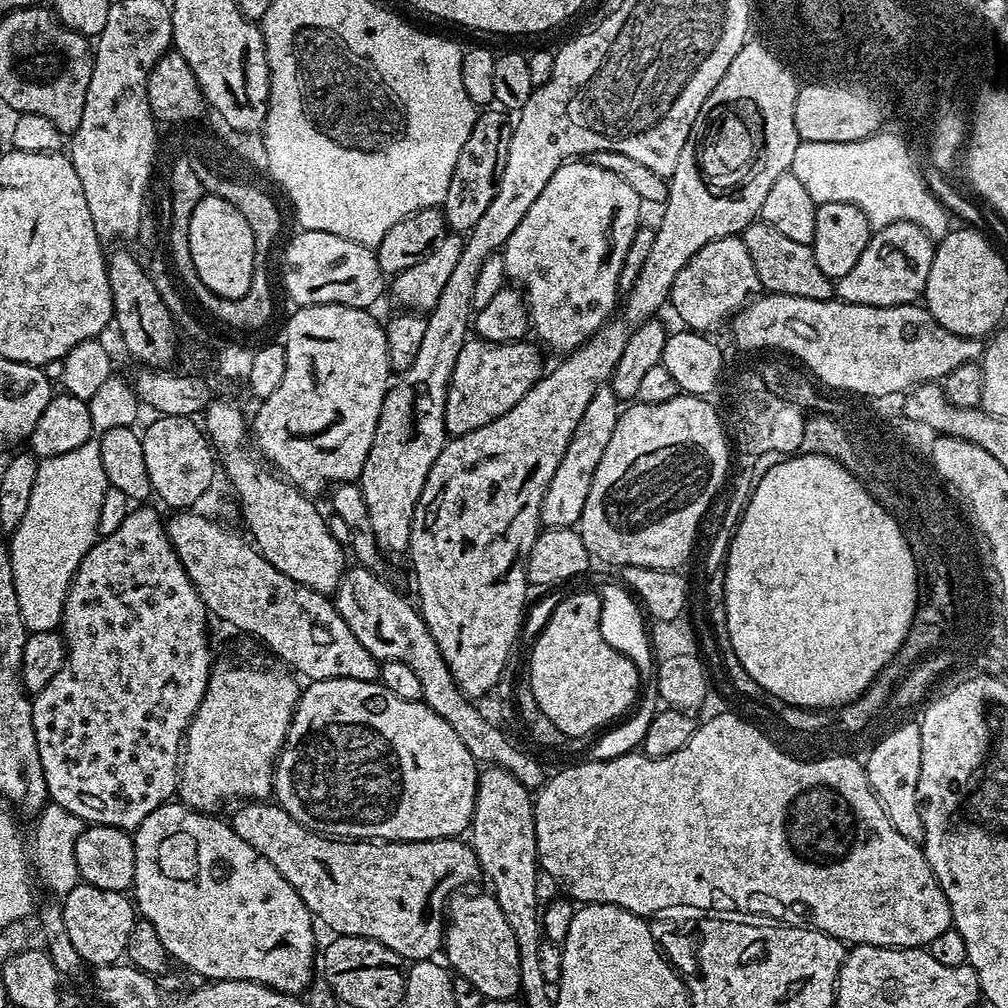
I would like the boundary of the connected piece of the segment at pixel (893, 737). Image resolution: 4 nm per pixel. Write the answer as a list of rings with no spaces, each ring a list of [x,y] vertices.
[[[905,722],[892,732],[877,739],[867,753],[866,771],[868,781],[882,806],[882,810],[890,818],[894,830],[906,838],[920,842],[924,839],[922,814],[919,810],[918,774],[922,770],[922,746],[920,745],[920,725],[916,722]]]

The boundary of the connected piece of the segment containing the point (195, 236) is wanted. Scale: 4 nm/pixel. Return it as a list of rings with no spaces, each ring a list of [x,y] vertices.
[[[205,195],[190,216],[189,228],[190,255],[198,277],[222,298],[242,298],[250,290],[254,270],[258,266],[258,249],[254,246],[254,234],[242,214],[238,214],[235,204],[226,198]]]

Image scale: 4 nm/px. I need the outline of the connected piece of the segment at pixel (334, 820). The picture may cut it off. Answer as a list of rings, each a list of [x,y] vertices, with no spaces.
[[[330,678],[329,680],[311,681],[301,691],[300,700],[292,715],[292,725],[288,731],[287,743],[290,745],[281,751],[276,762],[276,773],[272,776],[272,790],[275,803],[290,814],[302,826],[309,830],[333,838],[350,840],[443,840],[456,838],[469,831],[474,802],[476,801],[476,782],[478,779],[478,761],[462,746],[462,738],[454,734],[454,726],[446,722],[423,699],[407,700],[390,694],[384,685],[376,680],[355,680],[354,678]]]

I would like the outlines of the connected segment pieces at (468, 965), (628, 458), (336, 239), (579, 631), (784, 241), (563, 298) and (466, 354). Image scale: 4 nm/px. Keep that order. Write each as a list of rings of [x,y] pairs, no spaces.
[[[491,894],[459,896],[451,901],[446,912],[442,952],[448,955],[447,967],[455,975],[468,979],[486,1000],[513,999],[520,992],[518,942],[514,942],[514,930],[510,930],[506,914],[502,914]]]
[[[681,394],[670,398],[670,402],[661,404],[641,404],[632,402],[621,411],[614,426],[614,434],[610,434],[610,442],[606,445],[606,451],[602,454],[602,462],[598,462],[598,470],[594,470],[594,482],[590,486],[590,494],[586,494],[586,506],[582,506],[582,518],[578,525],[578,531],[582,542],[586,546],[589,557],[601,560],[604,564],[620,564],[624,568],[630,566],[646,566],[647,568],[671,568],[679,569],[680,564],[688,560],[692,552],[692,543],[696,540],[696,531],[700,528],[700,519],[704,511],[713,507],[714,501],[721,491],[721,472],[730,465],[730,457],[724,453],[724,441],[728,436],[721,438],[720,430],[717,427],[722,421],[721,414],[716,413],[711,399],[702,396],[690,396]]]
[[[300,230],[297,231],[297,236],[288,244],[288,249],[284,252],[284,288],[288,291],[288,296],[293,300],[293,305],[303,306],[306,304],[341,304],[342,306],[354,306],[355,308],[373,307],[372,303],[379,298],[380,295],[385,295],[386,292],[386,277],[384,271],[378,266],[376,261],[376,253],[371,248],[367,248],[365,244],[358,242],[350,242],[346,238],[342,238],[338,234],[326,234],[322,230]]]
[[[595,591],[576,592],[573,596],[566,597],[549,614],[548,621],[545,622],[544,629],[541,630],[532,650],[532,661],[528,664],[526,682],[533,688],[532,693],[542,714],[546,714],[546,718],[550,718],[554,726],[565,729],[569,737],[584,736],[592,731],[595,733],[619,721],[637,703],[638,693],[641,691],[642,679],[633,662],[618,650],[614,650],[610,643],[602,638],[599,610],[600,597]]]
[[[753,222],[744,229],[742,239],[746,250],[750,250],[750,262],[758,270],[761,289],[773,294],[794,295],[812,300],[829,300],[834,294],[833,281],[822,274],[818,262],[814,261],[811,245],[791,241],[774,226]]]
[[[577,158],[554,170],[554,178],[550,178],[550,182],[546,182],[546,190],[534,198],[534,206],[526,210],[526,218],[518,222],[514,234],[510,234],[502,249],[505,277],[519,286],[522,292],[524,287],[528,295],[526,307],[530,328],[534,336],[536,332],[535,339],[541,345],[549,344],[559,354],[570,353],[583,346],[617,311],[621,295],[618,278],[622,274],[622,262],[626,262],[630,242],[634,242],[636,229],[642,224],[640,208],[642,202],[633,188],[622,182],[618,174],[602,170],[602,166],[595,162]]]
[[[479,338],[464,341],[462,350],[458,350],[446,394],[444,430],[449,437],[478,430],[478,426],[486,426],[486,422],[502,418],[502,414],[506,414],[510,406],[518,403],[526,390],[530,390],[540,381],[546,371],[544,360],[540,357],[541,349],[535,343],[528,343],[503,344]]]

